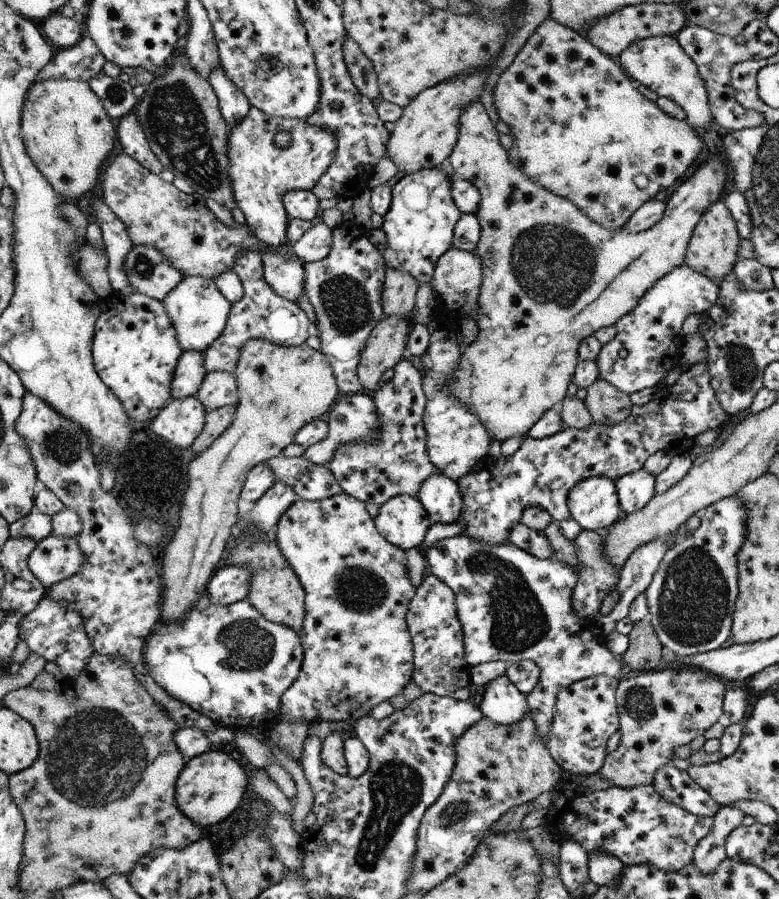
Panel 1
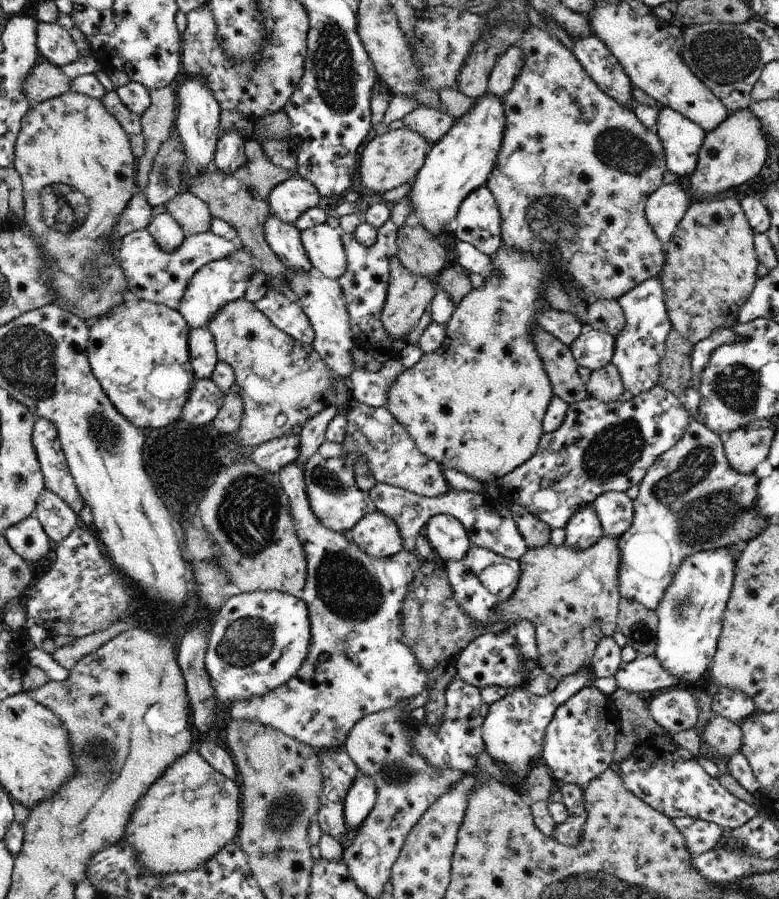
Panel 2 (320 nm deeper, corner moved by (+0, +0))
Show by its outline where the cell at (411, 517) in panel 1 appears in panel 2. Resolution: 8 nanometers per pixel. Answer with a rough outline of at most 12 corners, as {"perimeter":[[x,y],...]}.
{"perimeter":[[376,510],[350,530],[370,556],[388,559],[403,550],[391,518]]}

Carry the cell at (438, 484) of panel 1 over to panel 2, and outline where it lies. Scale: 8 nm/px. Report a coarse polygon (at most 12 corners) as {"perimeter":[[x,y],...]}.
{"perimeter":[[436,515],[424,533],[443,563],[462,561],[470,532],[450,515]]}

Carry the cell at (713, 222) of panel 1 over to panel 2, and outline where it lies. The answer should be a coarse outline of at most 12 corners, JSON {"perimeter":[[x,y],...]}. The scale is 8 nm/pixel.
{"perimeter":[[736,198],[694,201],[665,244],[671,328],[693,345],[748,302]]}

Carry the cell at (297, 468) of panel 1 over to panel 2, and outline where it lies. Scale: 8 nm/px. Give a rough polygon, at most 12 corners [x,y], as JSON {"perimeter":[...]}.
{"perimeter":[[352,459],[303,464],[313,513],[340,534],[378,510]]}

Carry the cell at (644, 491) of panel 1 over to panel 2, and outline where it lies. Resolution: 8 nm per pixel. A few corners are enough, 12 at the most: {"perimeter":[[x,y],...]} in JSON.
{"perimeter":[[626,492],[594,502],[603,536],[619,539],[631,528],[635,503]]}

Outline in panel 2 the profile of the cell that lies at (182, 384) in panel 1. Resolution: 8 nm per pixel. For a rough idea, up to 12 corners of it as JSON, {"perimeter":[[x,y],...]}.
{"perimeter":[[192,329],[196,380],[207,379],[219,362],[215,335]]}

